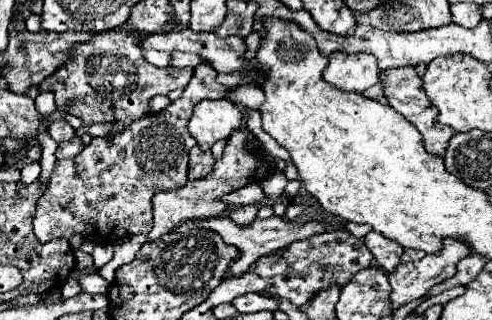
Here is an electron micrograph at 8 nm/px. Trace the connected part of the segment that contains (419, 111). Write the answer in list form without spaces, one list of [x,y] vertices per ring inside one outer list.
[[[405,66],[405,68],[393,68],[393,70],[385,70],[379,74],[379,80],[383,84],[383,90],[385,90],[385,98],[389,102],[389,106],[393,110],[397,110],[401,116],[405,116],[425,138],[425,148],[427,152],[435,154],[435,156],[445,156],[445,150],[447,150],[447,144],[449,144],[449,138],[455,134],[449,126],[443,126],[439,124],[435,118],[437,118],[437,108],[429,102],[425,90],[423,90],[423,82],[421,78],[417,76],[417,70],[411,68],[411,66]]]

